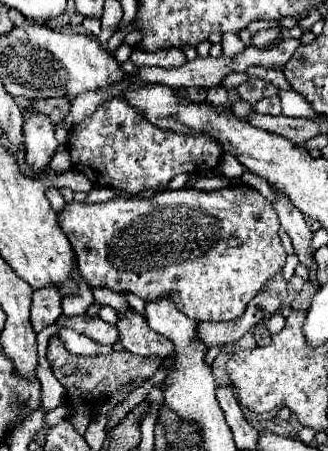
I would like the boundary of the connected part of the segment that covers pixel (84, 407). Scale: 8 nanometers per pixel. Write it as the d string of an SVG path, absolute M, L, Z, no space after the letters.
M53 335L49 339L49 347L47 347L47 361L51 365L51 371L53 375L57 377L57 381L65 387L65 405L71 409L69 417L69 423L79 431L79 435L85 435L89 423L95 419L93 415L97 411L91 411L91 405L97 409L101 407L109 395L121 391L121 387L137 381L137 379L149 379L155 375L155 371L159 369L161 361L155 359L155 357L137 357L129 351L113 351L109 355L73 355L65 349L63 341Z

